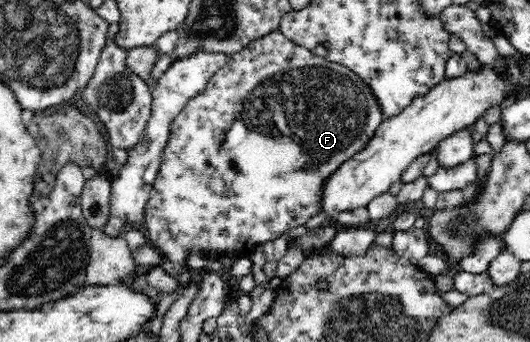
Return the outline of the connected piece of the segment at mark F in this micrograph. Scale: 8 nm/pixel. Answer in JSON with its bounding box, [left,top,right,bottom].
[145,31,385,265]

